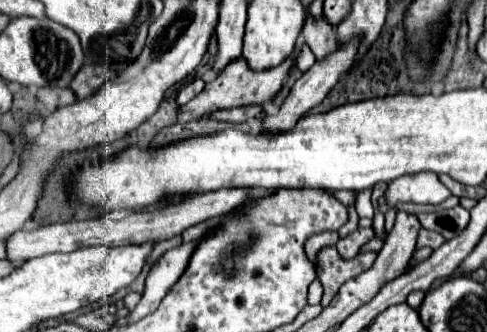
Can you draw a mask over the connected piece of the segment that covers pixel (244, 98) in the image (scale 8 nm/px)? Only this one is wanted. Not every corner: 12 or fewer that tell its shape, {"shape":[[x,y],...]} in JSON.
{"shape":[[244,58],[228,64],[180,112],[198,118],[272,100],[292,58],[252,72]]}

